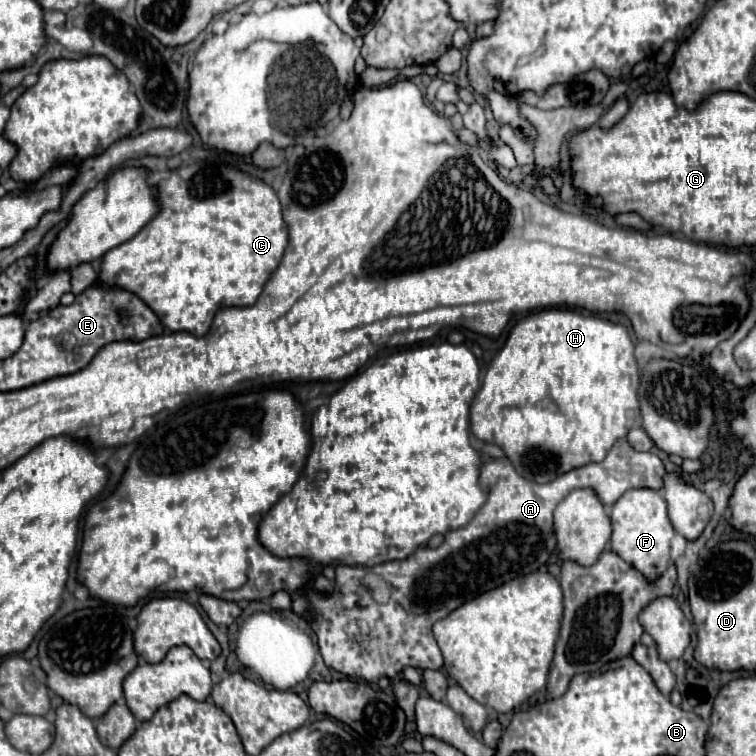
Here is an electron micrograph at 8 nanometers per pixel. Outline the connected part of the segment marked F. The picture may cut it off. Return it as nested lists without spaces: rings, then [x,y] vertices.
[[[630,489],[626,491],[610,509],[612,539],[610,547],[620,555],[630,567],[642,573],[650,583],[654,583],[670,565],[670,539],[676,535],[672,523],[668,521],[666,501],[660,491],[654,489]]]

